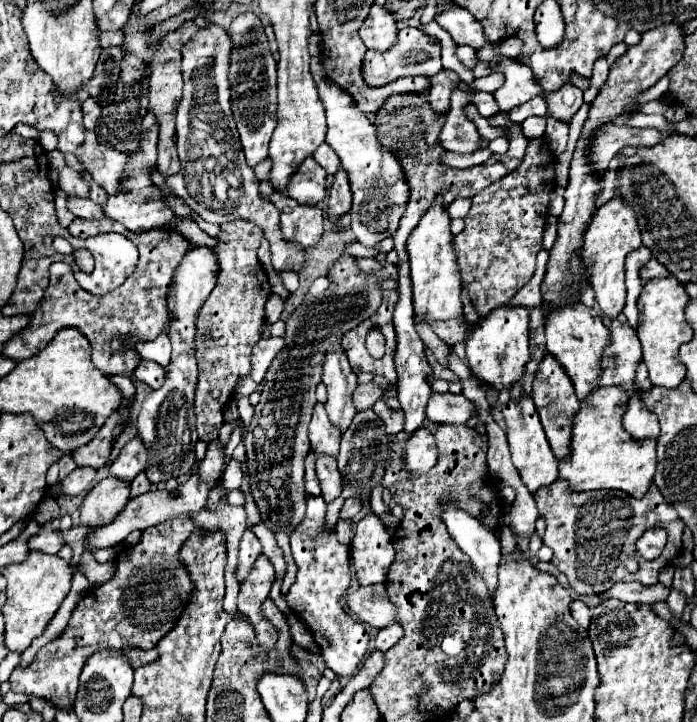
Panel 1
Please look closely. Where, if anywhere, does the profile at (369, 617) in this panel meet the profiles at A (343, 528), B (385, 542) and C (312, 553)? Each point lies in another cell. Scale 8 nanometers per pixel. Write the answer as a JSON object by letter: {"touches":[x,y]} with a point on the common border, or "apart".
{"A":"apart","B":{"touches":[372,584]},"C":{"touches":[349,611]}}

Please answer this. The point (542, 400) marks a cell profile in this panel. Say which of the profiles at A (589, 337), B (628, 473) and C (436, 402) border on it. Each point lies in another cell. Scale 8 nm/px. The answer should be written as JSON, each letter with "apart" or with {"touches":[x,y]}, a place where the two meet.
{"A":{"touches":[567,375]},"B":{"touches":[571,433]},"C":"apart"}

